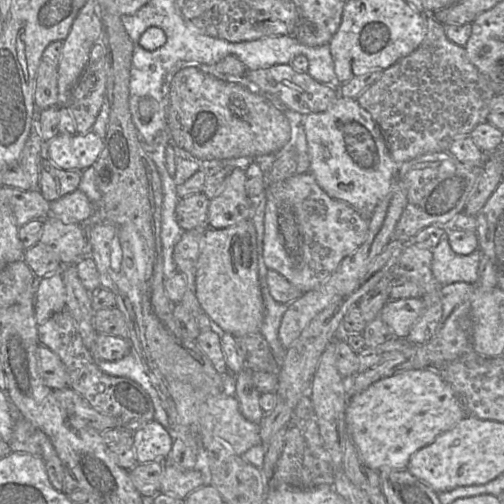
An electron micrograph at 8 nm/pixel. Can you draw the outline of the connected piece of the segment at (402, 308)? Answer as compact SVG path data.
M421 298L390 300L382 309L380 317L396 337L407 337L423 310Z

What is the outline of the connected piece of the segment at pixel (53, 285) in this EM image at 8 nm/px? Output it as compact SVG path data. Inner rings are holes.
M62 270L40 278L34 302L37 325L43 324L54 313L65 309L66 289Z

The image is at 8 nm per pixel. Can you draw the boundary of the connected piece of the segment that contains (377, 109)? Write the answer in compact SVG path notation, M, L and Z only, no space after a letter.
M423 11L423 16L427 32L421 44L384 69L381 77L356 98L379 126L389 153L398 166L423 154L448 152L455 139L470 135L476 125L487 121L491 101L495 97L491 80L468 60L464 46L448 39L444 24L436 19L435 12Z

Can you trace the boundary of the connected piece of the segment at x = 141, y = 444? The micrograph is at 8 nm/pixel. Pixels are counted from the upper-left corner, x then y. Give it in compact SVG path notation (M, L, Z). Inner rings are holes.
M153 420L133 432L132 442L137 464L143 464L166 460L173 439L164 426Z

